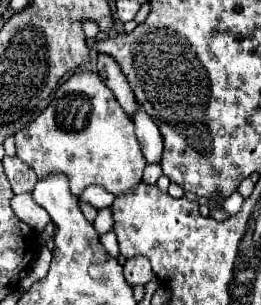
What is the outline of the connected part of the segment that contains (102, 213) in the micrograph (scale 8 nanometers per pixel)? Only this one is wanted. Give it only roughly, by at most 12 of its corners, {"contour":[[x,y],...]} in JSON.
{"contour":[[108,208],[98,210],[94,220],[98,236],[112,230],[112,214]]}

